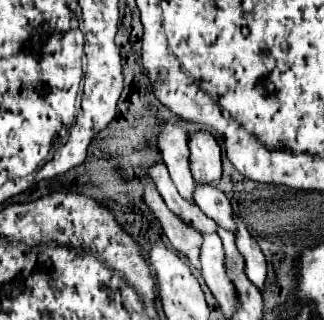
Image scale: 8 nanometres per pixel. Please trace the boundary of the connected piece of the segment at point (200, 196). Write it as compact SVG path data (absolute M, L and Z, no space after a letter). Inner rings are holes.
M196 188L196 204L220 228L226 228L232 234L236 234L236 222L232 218L232 206L230 206L230 202L222 190L218 190L218 188Z

